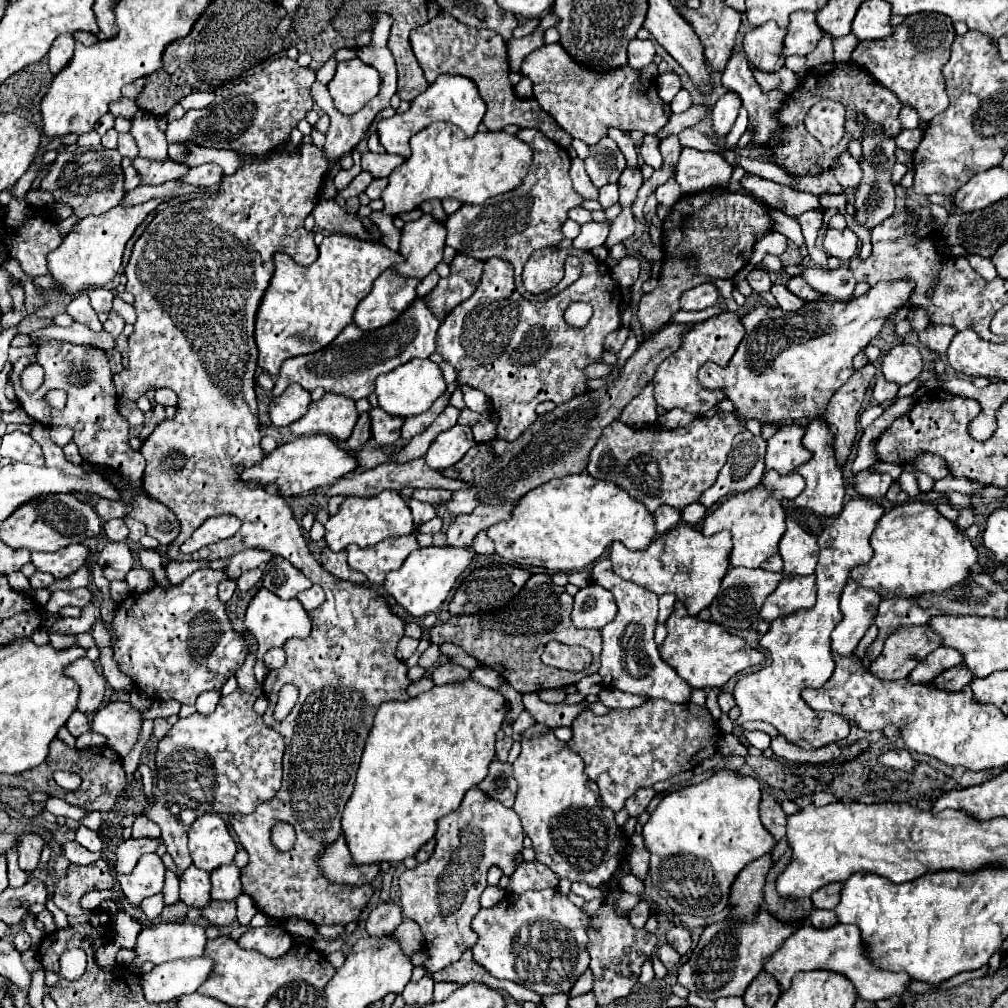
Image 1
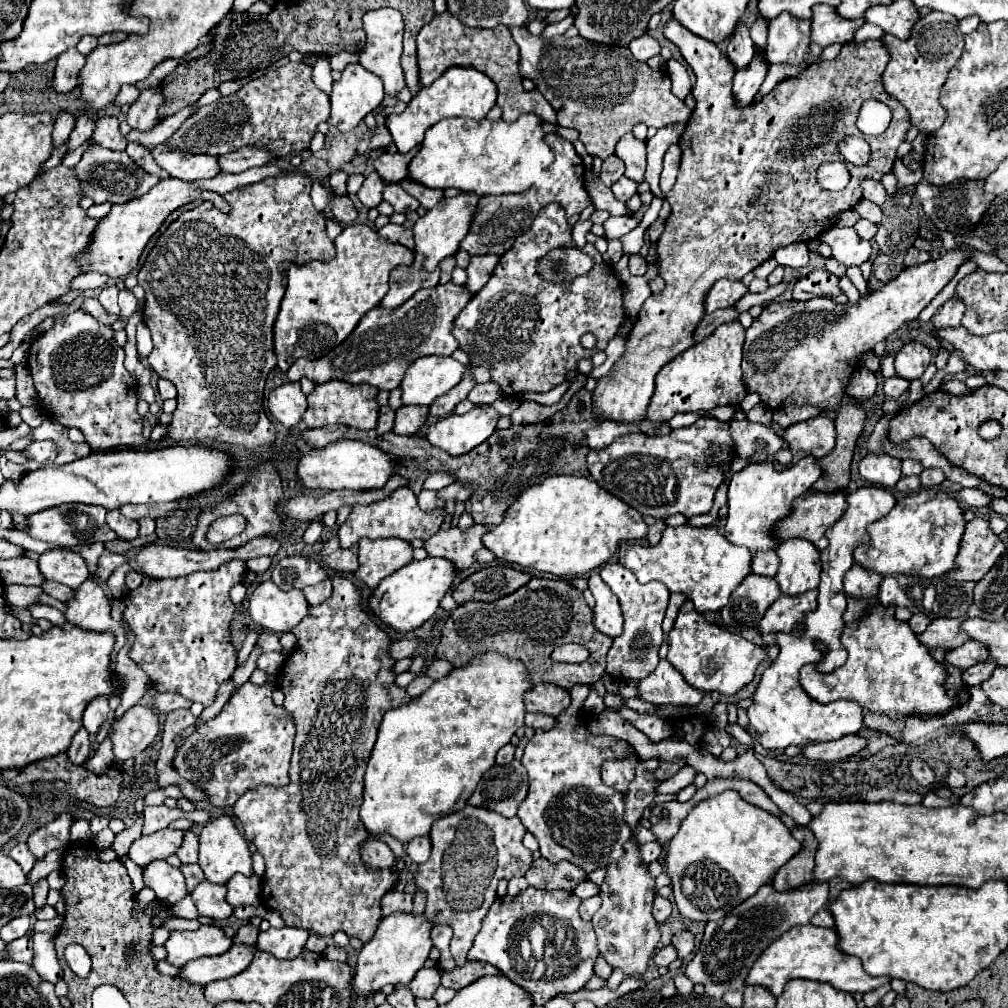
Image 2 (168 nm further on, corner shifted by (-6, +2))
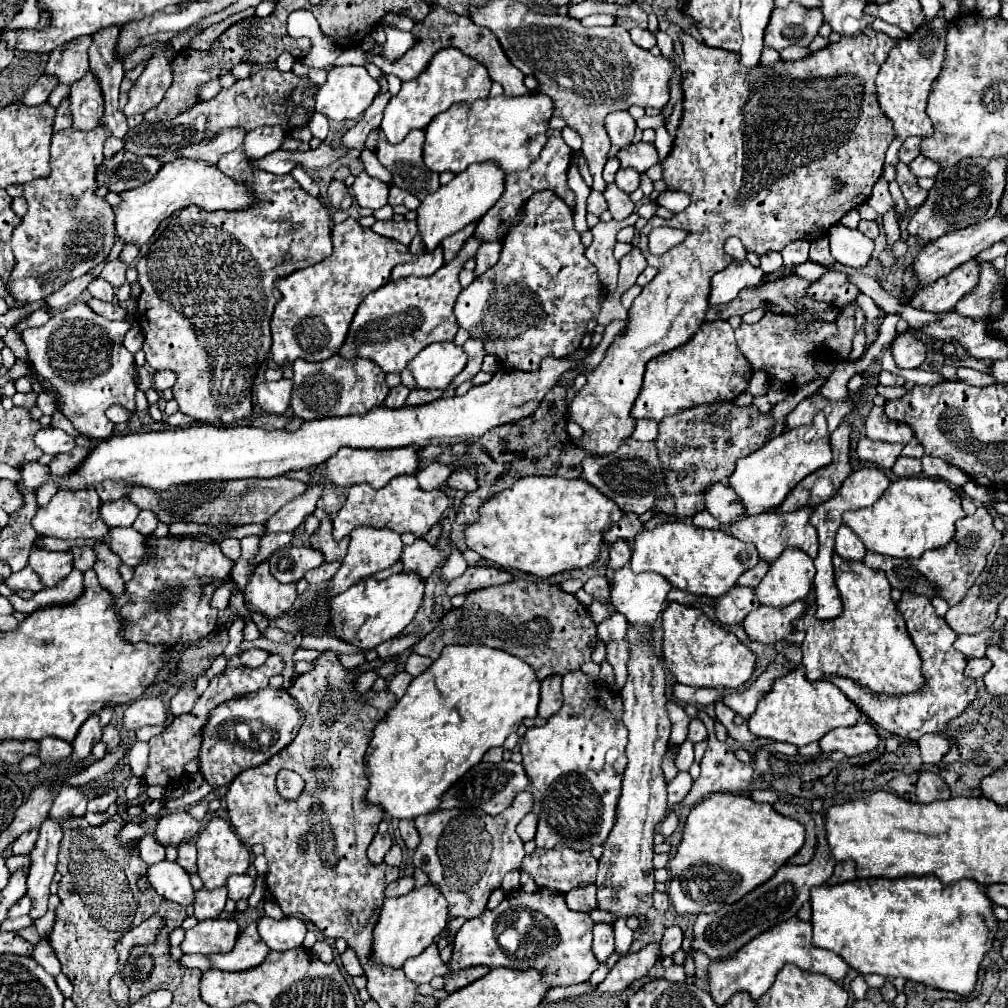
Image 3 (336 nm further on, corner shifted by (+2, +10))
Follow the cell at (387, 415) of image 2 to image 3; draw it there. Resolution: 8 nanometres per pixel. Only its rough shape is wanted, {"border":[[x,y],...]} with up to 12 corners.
{"border":[[406,385],[390,389],[384,405],[404,407],[410,393]]}

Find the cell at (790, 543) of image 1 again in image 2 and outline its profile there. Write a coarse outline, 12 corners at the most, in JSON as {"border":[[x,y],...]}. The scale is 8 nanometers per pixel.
{"border":[[808,539],[778,549],[776,581],[786,595],[820,583],[820,551]]}

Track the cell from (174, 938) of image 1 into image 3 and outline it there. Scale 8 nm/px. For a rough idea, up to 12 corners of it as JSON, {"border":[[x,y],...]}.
{"border":[[226,919],[200,921],[180,947],[200,955],[234,949],[240,927]]}

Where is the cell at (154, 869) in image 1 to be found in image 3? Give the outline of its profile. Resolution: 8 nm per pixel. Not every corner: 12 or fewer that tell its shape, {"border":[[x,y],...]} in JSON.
{"border":[[176,861],[148,869],[148,881],[168,901],[194,903],[188,873]]}

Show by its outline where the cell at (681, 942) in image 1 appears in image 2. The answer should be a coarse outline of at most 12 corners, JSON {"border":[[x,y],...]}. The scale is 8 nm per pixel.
{"border":[[678,931],[672,937],[678,957],[694,951],[694,935],[690,931]]}

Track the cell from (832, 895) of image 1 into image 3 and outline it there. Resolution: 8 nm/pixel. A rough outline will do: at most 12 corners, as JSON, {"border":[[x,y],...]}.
{"border":[[854,861],[836,865],[828,881],[842,883],[856,879]]}

